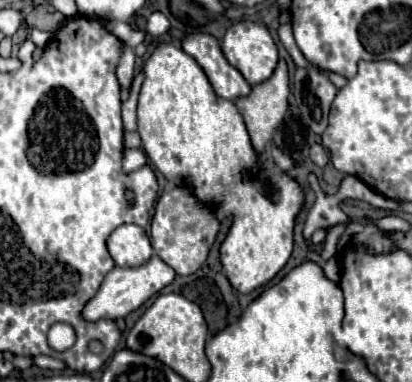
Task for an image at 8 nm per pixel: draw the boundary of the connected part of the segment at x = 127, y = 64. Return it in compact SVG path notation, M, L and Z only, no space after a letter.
M125 45L121 61L117 65L117 79L119 79L121 89L129 91L131 81L133 81L133 73L135 73L135 53L133 53L133 49L129 45Z

